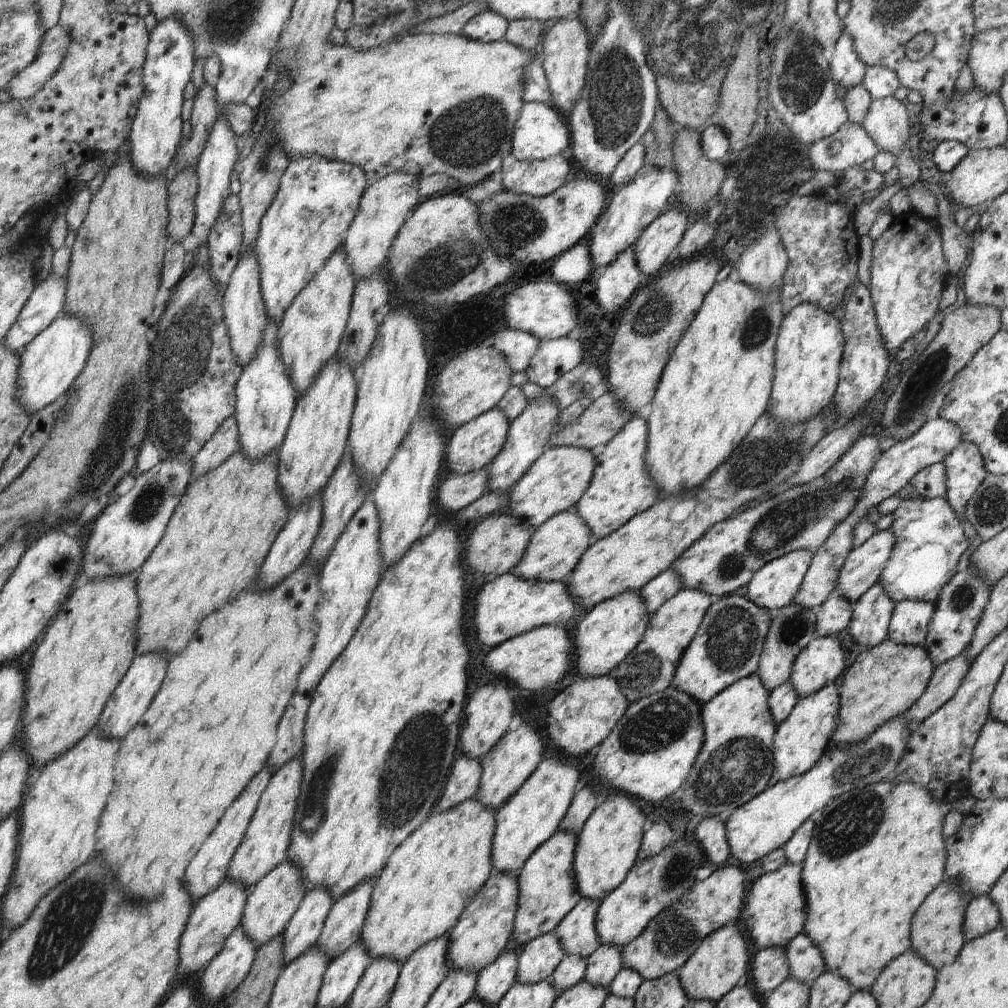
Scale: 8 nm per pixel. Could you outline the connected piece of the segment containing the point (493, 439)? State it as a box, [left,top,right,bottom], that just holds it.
[445,407,510,475]

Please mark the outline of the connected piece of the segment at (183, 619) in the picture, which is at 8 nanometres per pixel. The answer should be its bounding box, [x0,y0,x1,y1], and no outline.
[135,449,291,662]

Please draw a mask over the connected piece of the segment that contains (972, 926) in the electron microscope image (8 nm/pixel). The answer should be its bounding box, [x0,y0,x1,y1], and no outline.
[963,895,1001,941]

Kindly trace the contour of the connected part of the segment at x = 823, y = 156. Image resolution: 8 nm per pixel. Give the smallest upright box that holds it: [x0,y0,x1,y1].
[809,121,878,174]

